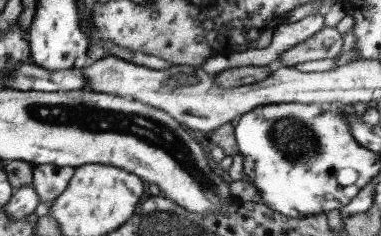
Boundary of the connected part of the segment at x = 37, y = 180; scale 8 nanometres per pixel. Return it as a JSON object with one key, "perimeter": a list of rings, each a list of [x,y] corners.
{"perimeter":[[[37,164],[32,171],[31,186],[38,194],[39,203],[52,201],[68,185],[74,168],[56,167],[52,164]]]}

